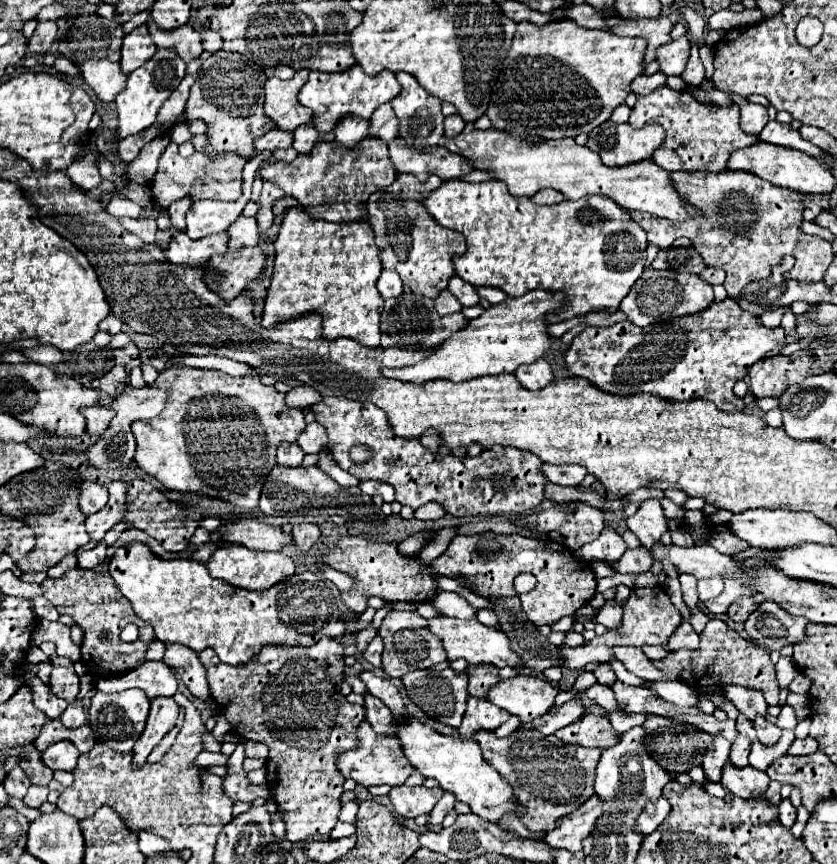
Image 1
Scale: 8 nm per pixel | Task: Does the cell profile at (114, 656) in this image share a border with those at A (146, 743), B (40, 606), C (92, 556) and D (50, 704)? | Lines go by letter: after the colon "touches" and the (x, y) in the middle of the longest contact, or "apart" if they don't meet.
A: apart
B: touches (52, 604)
C: touches (93, 567)
D: apart

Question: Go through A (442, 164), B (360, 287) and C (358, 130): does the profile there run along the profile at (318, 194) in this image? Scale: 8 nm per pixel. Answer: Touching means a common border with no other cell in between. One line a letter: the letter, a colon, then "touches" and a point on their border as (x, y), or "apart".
A: touches (390, 160)
B: touches (335, 222)
C: touches (347, 147)

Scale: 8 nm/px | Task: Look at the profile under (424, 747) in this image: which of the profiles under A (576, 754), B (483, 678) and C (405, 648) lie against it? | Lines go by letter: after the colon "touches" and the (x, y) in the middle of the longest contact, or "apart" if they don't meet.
A: touches (500, 775)
B: apart
C: apart

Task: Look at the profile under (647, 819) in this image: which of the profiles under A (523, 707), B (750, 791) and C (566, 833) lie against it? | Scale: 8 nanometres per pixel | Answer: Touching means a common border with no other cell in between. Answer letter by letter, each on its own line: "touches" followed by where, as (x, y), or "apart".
A: apart
B: apart
C: apart

